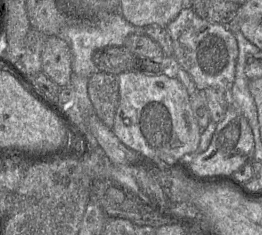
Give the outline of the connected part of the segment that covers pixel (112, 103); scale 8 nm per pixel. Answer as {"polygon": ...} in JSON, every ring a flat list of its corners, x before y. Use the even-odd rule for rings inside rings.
{"polygon":[[97,72,88,79,88,95,96,115,109,128,113,127,119,102,117,75]]}

